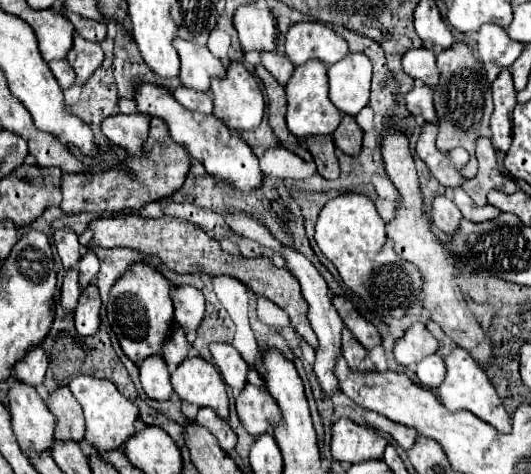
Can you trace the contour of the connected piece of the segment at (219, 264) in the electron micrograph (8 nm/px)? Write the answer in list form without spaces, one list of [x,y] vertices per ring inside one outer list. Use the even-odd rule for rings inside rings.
[[[115,215],[115,217],[101,217],[89,223],[89,231],[93,233],[91,247],[97,249],[115,249],[115,247],[129,247],[137,249],[139,253],[159,257],[163,265],[167,265],[175,273],[207,273],[211,277],[215,275],[229,275],[245,283],[255,295],[267,297],[275,305],[279,305],[291,319],[293,329],[313,347],[317,349],[317,337],[309,325],[307,313],[309,305],[301,295],[297,279],[287,271],[275,267],[267,257],[259,259],[245,259],[245,257],[233,257],[221,249],[221,245],[209,237],[203,229],[195,227],[193,223],[179,221],[175,217],[159,217],[159,219],[145,219],[139,215]]]

